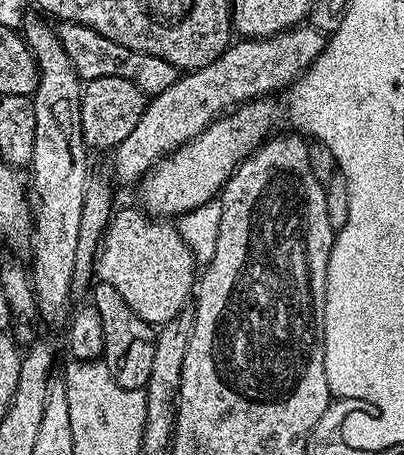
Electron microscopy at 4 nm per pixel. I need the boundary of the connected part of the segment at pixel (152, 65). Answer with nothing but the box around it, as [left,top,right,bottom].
[58,22,178,98]

